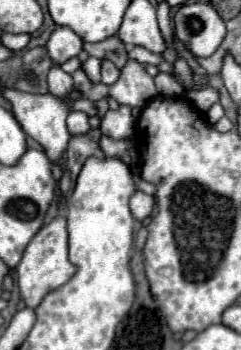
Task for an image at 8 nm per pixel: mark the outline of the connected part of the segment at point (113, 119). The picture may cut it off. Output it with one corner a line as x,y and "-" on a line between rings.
120,106
118,110
108,110
106,116
102,118
100,128
108,138
114,138
114,140
130,138
134,134
132,108
130,106

